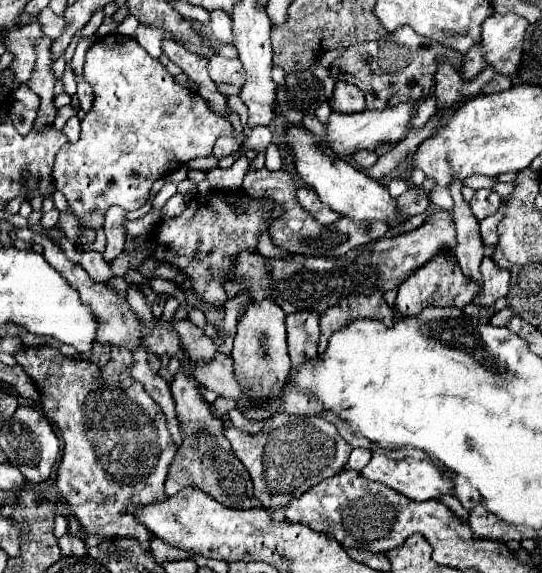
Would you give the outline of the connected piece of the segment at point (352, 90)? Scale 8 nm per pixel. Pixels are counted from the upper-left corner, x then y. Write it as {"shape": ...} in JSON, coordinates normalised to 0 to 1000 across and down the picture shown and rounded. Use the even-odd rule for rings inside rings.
{"shape":[[[625,140],[618,147],[618,161],[614,161],[614,175],[611,175],[611,192],[614,195],[637,195],[637,199],[670,195],[673,192],[673,164],[655,147]]]}

